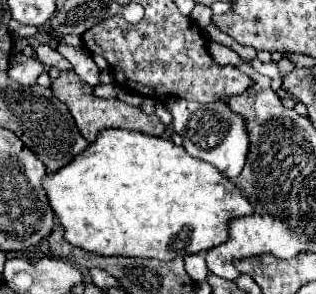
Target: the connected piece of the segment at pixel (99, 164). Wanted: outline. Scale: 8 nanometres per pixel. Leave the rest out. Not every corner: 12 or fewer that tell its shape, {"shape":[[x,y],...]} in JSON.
{"shape":[[107,128],[43,178],[65,240],[167,262],[253,212],[183,146]]}

